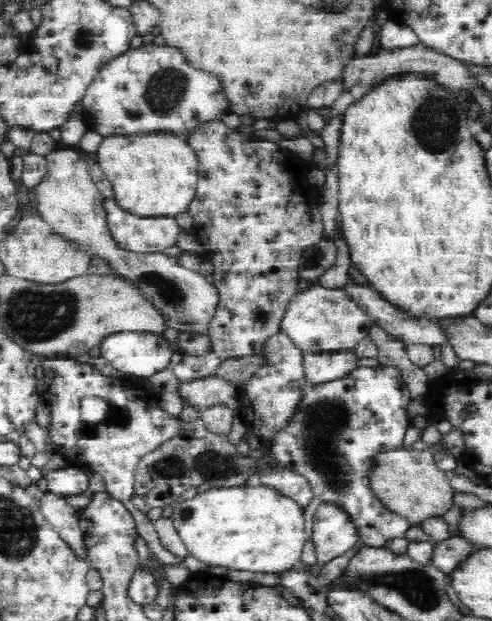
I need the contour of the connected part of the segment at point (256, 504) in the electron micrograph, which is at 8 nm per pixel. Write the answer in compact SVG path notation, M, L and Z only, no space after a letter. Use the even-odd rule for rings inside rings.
M255 483L231 488L210 488L202 494L197 493L191 500L180 500L173 510L172 519L192 556L205 562L212 571L223 573L231 569L273 574L298 566L306 541L304 512L295 500L281 495L274 486Z

